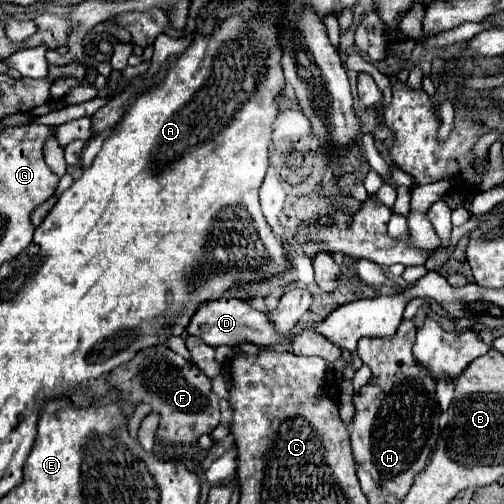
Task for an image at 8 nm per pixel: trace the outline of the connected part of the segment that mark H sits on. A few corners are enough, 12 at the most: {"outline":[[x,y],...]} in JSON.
{"outline":[[415,323],[361,339],[355,463],[403,501],[435,451],[435,379]]}

